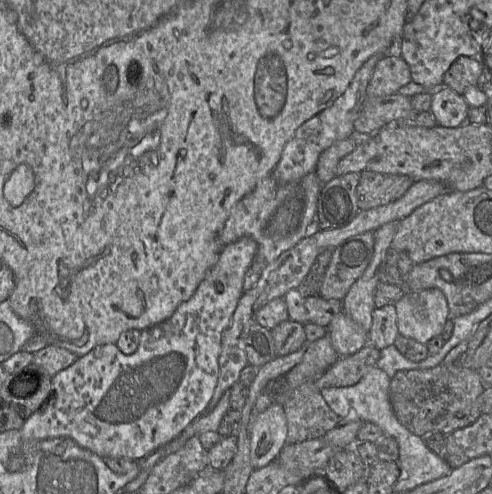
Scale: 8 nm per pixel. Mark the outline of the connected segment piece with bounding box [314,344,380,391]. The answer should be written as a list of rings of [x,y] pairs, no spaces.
[[[366,344],[357,353],[341,357],[324,374],[314,380],[314,386],[319,391],[325,388],[351,386],[376,366],[379,357],[380,350]]]

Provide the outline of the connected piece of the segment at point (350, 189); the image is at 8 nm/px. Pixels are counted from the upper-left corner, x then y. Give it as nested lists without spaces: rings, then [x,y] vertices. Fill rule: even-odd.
[[[346,173],[321,184],[314,220],[319,231],[346,226],[362,211],[356,197],[359,179],[360,173]]]

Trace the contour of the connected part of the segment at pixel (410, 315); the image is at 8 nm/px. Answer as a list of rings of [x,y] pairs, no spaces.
[[[435,288],[406,291],[394,307],[399,334],[422,344],[440,335],[449,318],[447,300]]]

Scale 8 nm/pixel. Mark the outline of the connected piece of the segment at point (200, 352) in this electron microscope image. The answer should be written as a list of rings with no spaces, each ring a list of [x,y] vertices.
[[[249,237],[240,238],[225,246],[220,253],[217,263],[200,282],[193,296],[182,303],[168,319],[141,331],[139,345],[134,353],[126,355],[120,351],[116,344],[99,345],[86,355],[77,358],[72,365],[54,375],[51,378],[51,394],[49,398],[44,405],[25,421],[19,430],[21,434],[20,447],[11,454],[8,460],[8,470],[10,472],[21,471],[28,464],[28,452],[30,448],[37,442],[45,439],[66,437],[101,458],[125,458],[138,461],[177,438],[191,422],[204,414],[213,396],[219,377],[219,355],[221,353],[222,335],[230,325],[233,313],[244,293],[244,279],[255,259],[257,250],[257,243]]]

